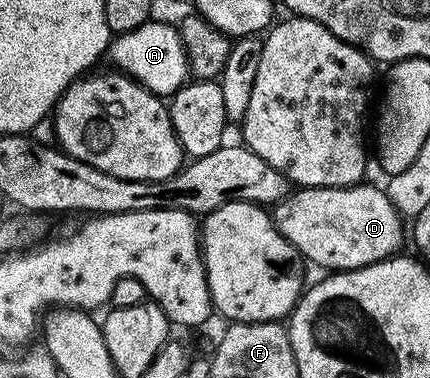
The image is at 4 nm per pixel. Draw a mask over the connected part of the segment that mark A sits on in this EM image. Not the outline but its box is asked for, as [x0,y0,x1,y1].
[107,18,190,98]

